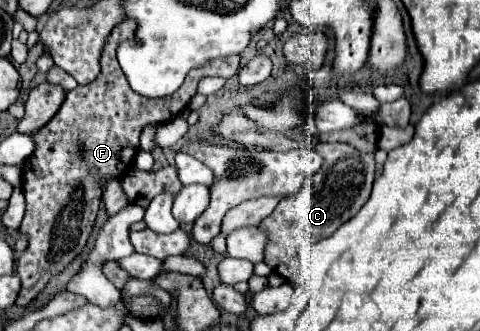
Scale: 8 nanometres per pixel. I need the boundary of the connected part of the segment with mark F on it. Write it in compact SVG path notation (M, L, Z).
M134 20L120 22L106 38L100 74L94 82L86 86L76 86L66 92L66 100L56 112L56 116L34 134L36 150L26 160L24 168L24 196L26 196L26 214L20 224L20 232L28 236L28 248L18 256L16 272L22 280L22 294L16 304L24 306L46 286L50 280L48 264L60 262L60 270L72 262L92 232L102 190L98 182L106 176L120 178L126 170L132 168L132 160L138 152L138 138L146 124L162 124L176 118L196 94L196 86L204 76L222 76L232 78L238 72L240 58L228 56L208 62L202 68L190 70L184 84L178 92L166 98L146 98L130 90L126 76L122 74L116 48L122 40L134 36Z

